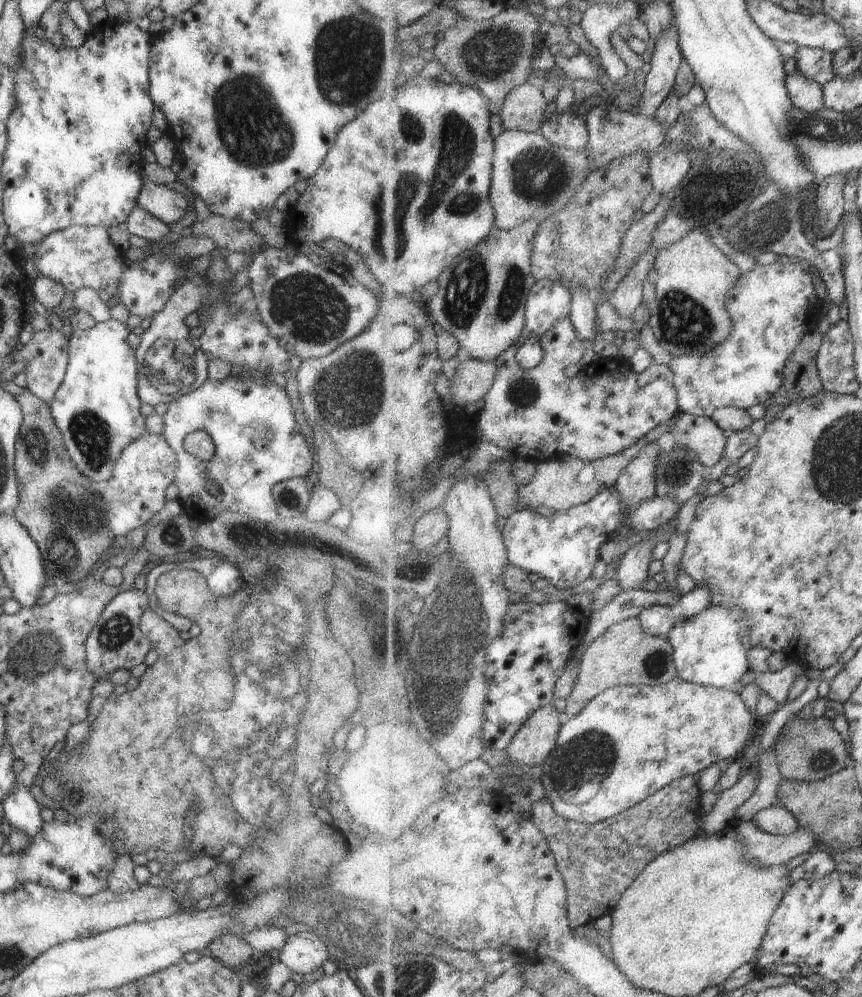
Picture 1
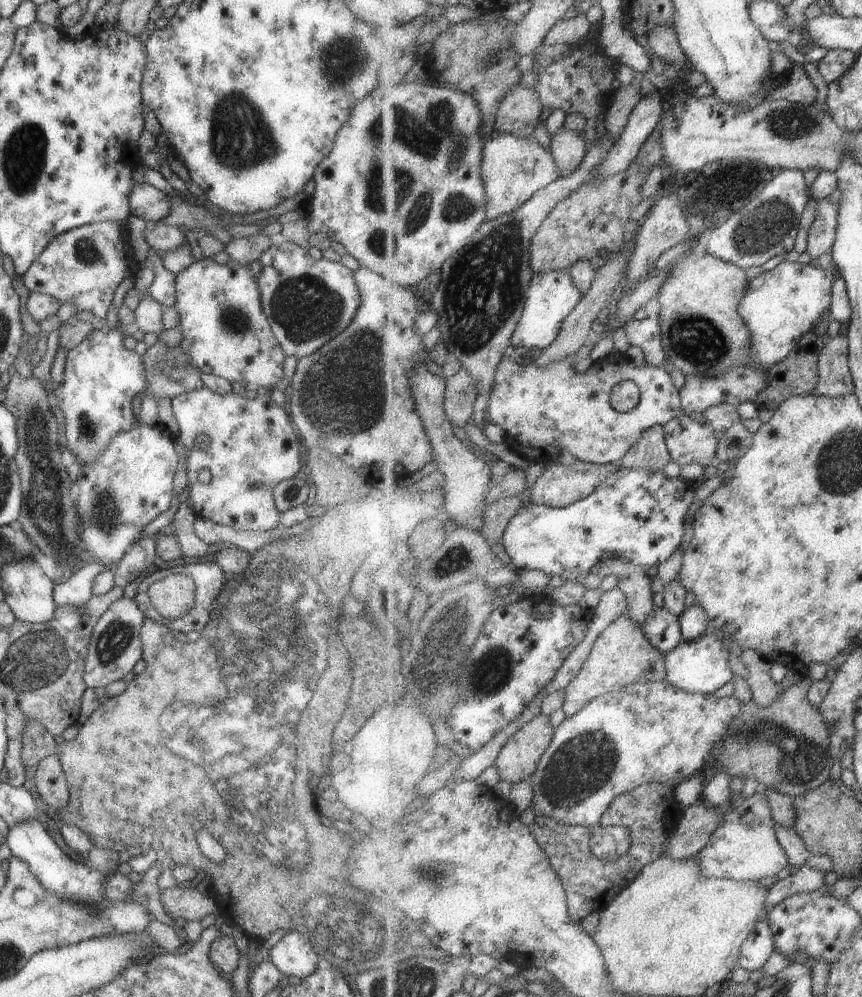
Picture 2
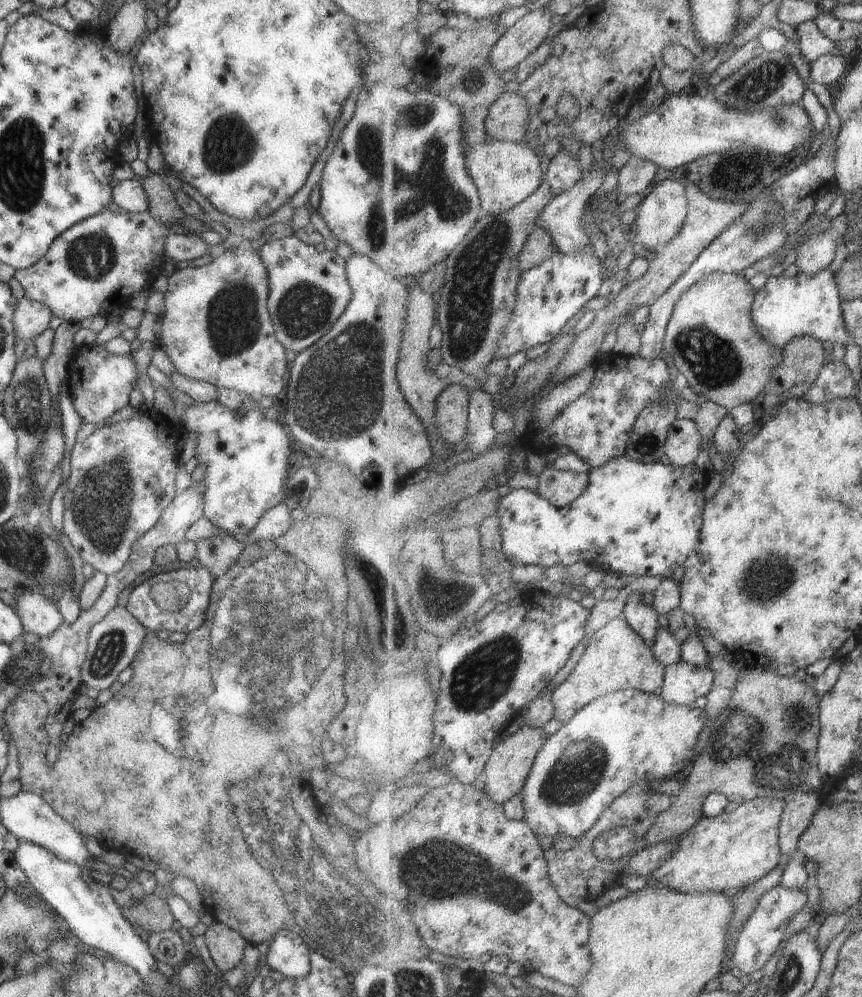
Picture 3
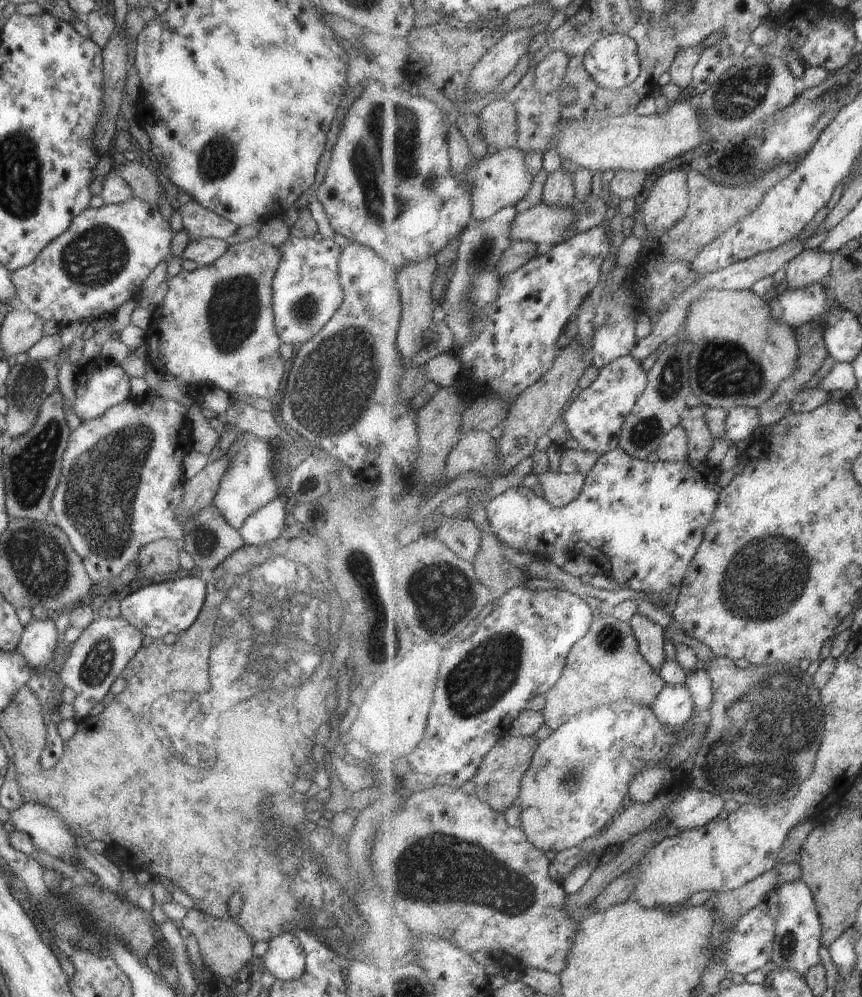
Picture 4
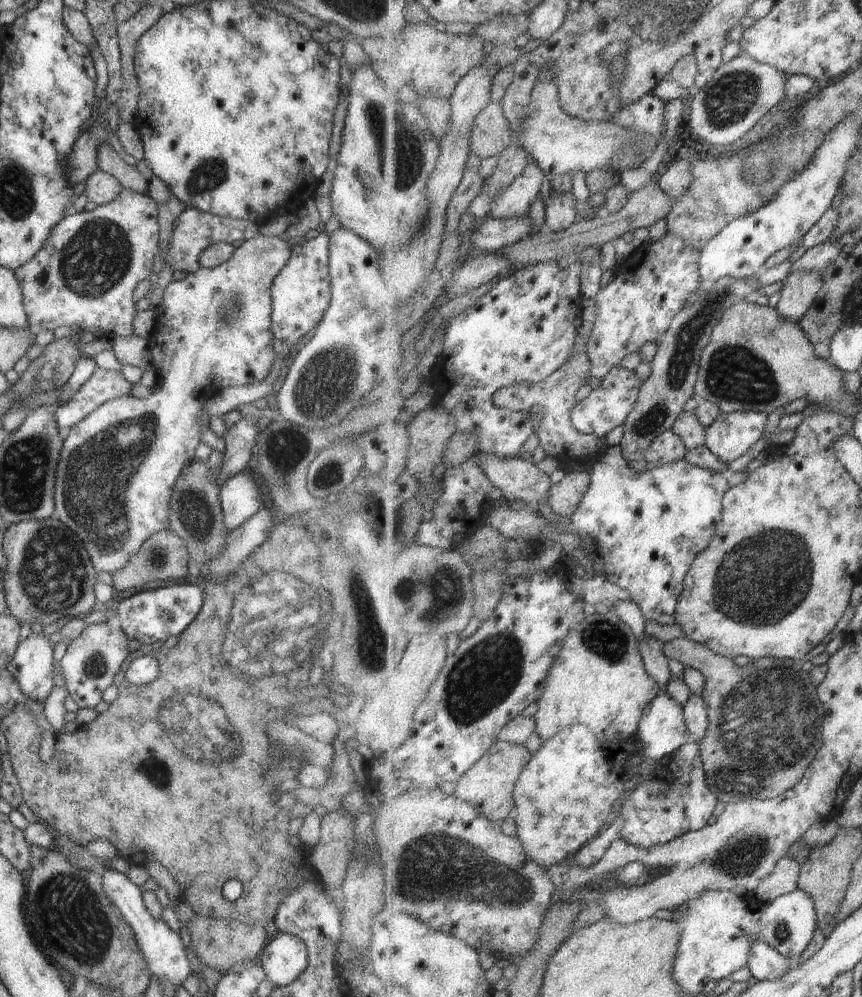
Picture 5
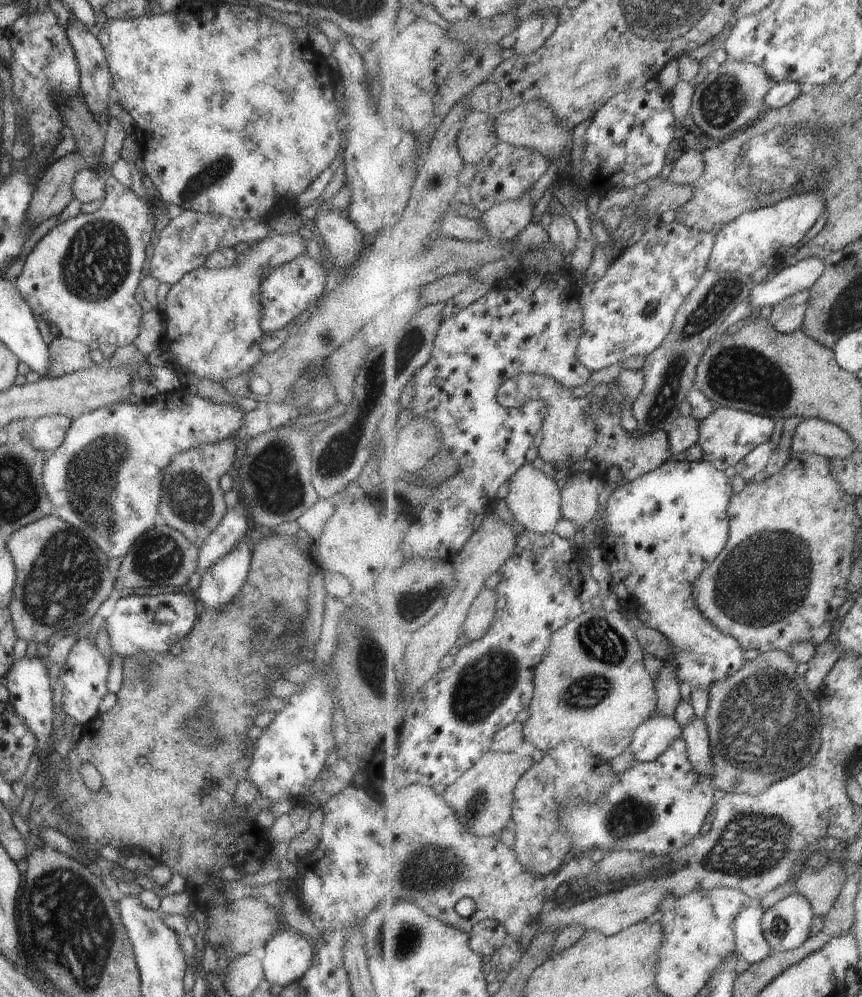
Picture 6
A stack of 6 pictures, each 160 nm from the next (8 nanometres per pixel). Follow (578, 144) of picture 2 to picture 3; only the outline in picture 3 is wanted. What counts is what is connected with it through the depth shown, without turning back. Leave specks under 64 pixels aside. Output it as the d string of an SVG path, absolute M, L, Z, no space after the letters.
M560 148L552 158L545 180L551 185L555 196L567 192L581 180L582 171L577 156L573 157L565 149Z

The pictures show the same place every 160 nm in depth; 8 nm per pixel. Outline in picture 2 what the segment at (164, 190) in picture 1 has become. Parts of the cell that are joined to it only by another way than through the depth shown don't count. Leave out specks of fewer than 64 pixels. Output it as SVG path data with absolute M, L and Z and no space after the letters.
M134 183L128 196L130 214L157 223L170 211L170 198L147 183Z

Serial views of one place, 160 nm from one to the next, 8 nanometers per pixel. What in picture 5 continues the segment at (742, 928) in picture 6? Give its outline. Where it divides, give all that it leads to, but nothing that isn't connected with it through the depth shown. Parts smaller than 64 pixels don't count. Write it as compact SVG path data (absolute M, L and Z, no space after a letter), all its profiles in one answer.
M756 938L748 968L757 981L774 981L783 978L793 968L792 959L783 956L761 938Z

